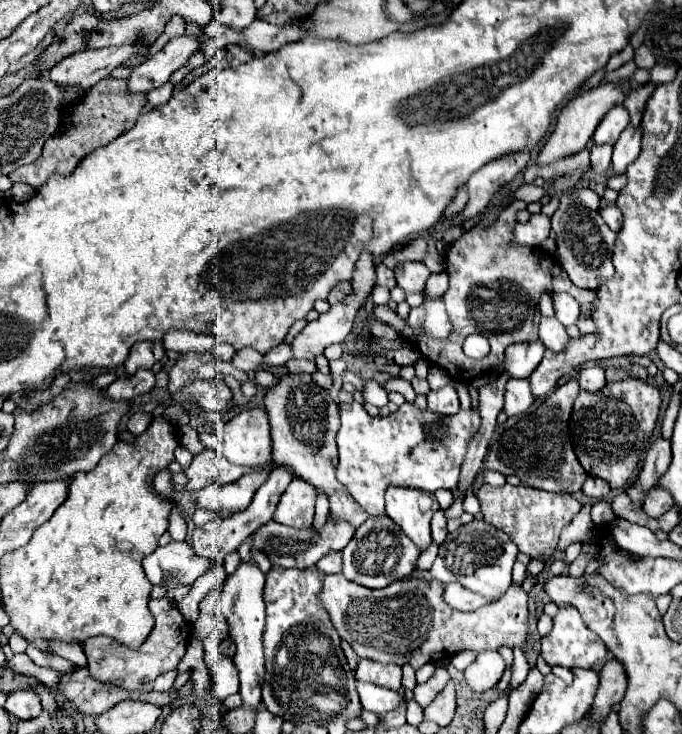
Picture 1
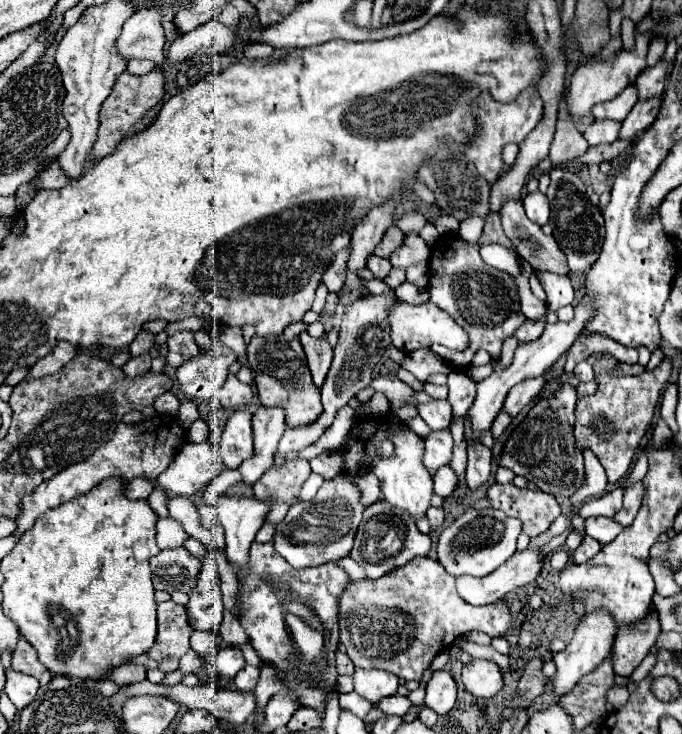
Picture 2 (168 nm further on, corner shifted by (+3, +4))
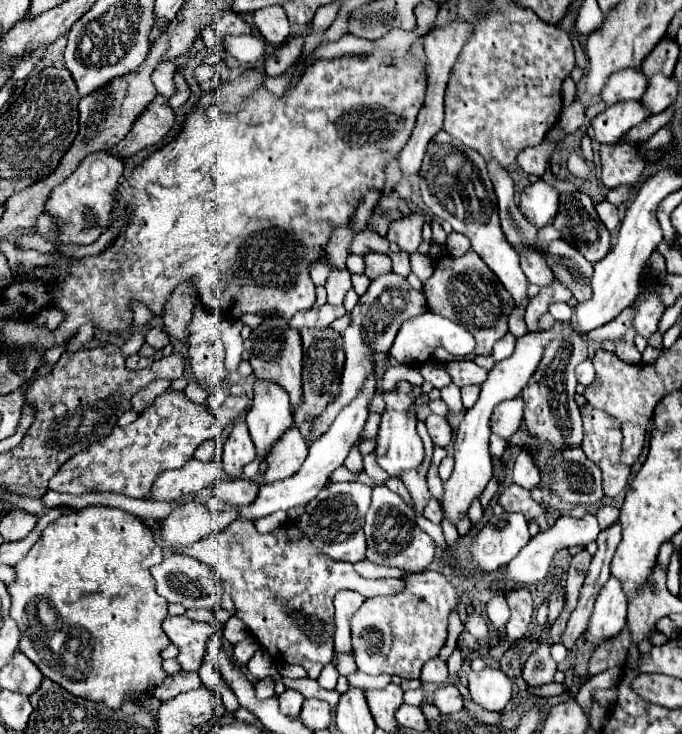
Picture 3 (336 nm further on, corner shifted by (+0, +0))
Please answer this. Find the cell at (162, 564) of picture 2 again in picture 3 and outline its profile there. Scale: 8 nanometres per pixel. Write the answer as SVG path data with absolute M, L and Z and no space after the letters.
M169 554L163 558L161 564L151 568L151 576L157 582L157 592L167 602L179 602L185 608L207 608L207 610L217 610L221 606L223 588L217 574L209 564L203 564L197 558L183 554Z

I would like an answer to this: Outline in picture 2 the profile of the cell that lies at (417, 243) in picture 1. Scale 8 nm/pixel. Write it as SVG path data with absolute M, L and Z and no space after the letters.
M390 226L388 232L384 234L382 242L376 246L376 252L374 254L380 256L380 258L390 258L390 254L394 250L398 250L404 244L404 240L406 240L406 234L398 226Z

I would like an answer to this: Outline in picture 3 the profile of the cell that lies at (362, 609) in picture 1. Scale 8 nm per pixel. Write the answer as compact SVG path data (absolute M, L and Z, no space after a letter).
M433 570L411 574L405 582L407 588L403 592L369 598L351 618L353 654L357 668L365 674L419 678L423 664L435 658L447 640L447 618L451 610L459 606L457 588Z

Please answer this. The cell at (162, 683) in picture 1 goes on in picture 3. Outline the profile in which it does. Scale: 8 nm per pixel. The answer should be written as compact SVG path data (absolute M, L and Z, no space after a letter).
M89 506L79 510L79 516L57 518L15 566L17 580L9 586L13 598L11 618L21 630L19 650L29 656L45 678L57 682L77 698L103 702L113 710L121 710L121 704L131 698L153 698L155 688L167 678L161 650L169 644L161 628L169 602L157 594L155 580L149 574L149 568L161 560L163 550L133 514L105 506Z

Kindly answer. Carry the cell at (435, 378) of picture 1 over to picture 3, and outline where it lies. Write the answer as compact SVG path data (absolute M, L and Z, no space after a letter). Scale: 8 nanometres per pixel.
M433 364L433 366L423 366L421 368L421 372L423 372L423 378L427 380L427 382L431 382L435 388L445 388L445 386L449 386L451 384L451 376L449 376L449 372L447 372L447 368L443 366L443 364Z

